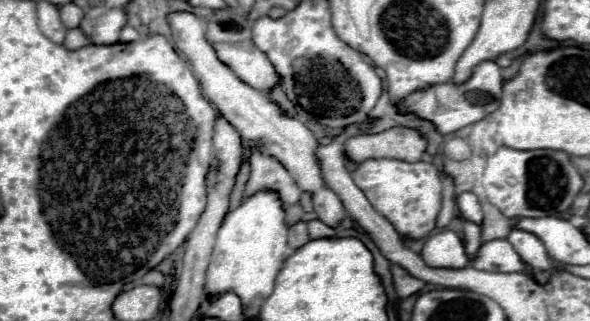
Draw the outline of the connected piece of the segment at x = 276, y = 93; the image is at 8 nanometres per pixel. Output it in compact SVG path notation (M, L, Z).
M274 86L268 94L270 94L272 102L276 102L280 106L280 110L288 110L288 114L292 114L292 118L296 118L296 108L292 106L292 102L288 102L288 98L284 98L282 86Z

